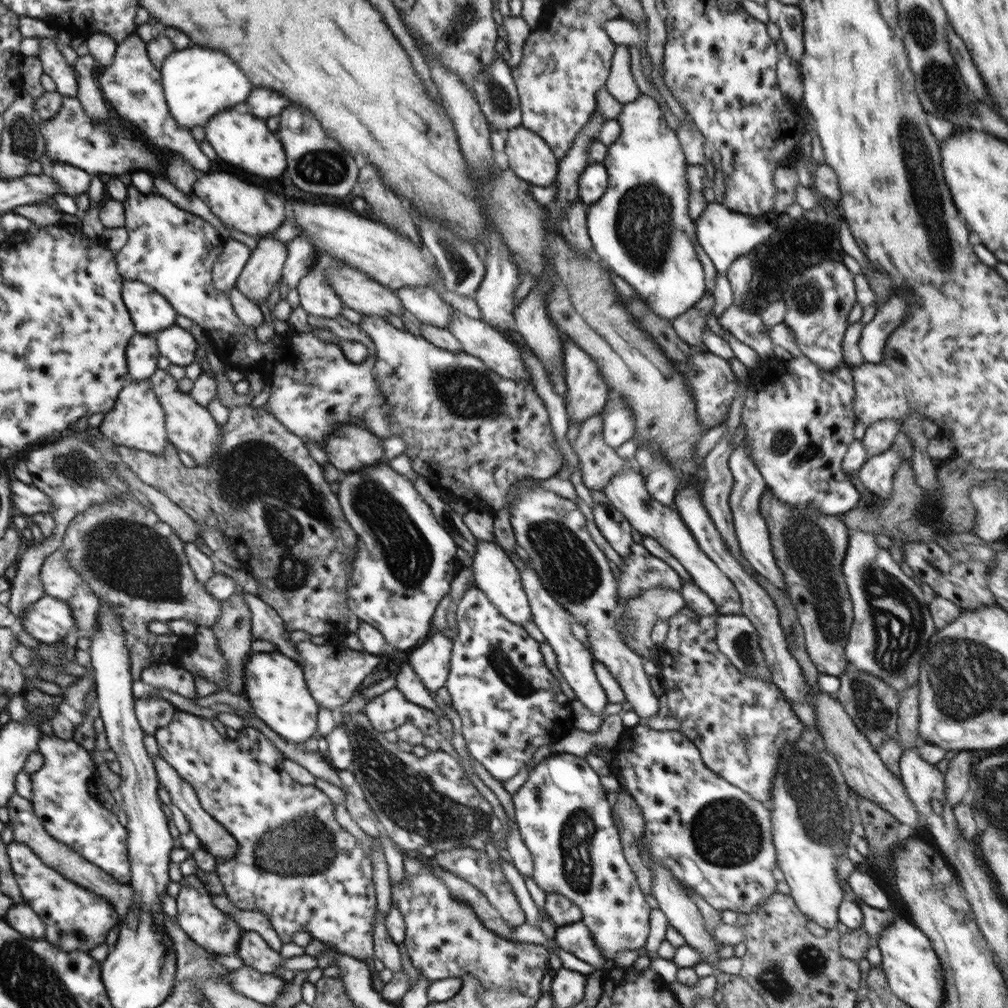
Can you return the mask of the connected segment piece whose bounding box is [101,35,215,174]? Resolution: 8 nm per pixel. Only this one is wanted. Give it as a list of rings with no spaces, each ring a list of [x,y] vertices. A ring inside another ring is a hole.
[[[138,35],[129,36],[117,44],[114,62],[104,69],[101,79],[103,97],[111,112],[124,120],[132,130],[139,132],[148,144],[161,148],[161,152],[181,154],[201,174],[215,171],[210,158],[202,152],[186,126],[179,126],[166,104],[161,85],[161,72],[152,65],[147,44]]]

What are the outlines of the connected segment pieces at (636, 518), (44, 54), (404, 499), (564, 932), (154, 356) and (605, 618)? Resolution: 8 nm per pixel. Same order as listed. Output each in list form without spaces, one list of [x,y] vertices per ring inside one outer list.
[[[624,469],[610,479],[603,493],[628,520],[632,529],[642,536],[650,536],[662,545],[690,573],[692,582],[715,602],[720,615],[741,614],[741,596],[735,584],[714,564],[714,561],[698,546],[690,530],[675,507],[664,506],[654,500],[645,487],[644,477],[632,469]]]
[[[40,37],[38,39],[40,40],[40,54],[37,58],[42,62],[43,72],[54,80],[57,91],[62,96],[76,96],[79,82],[76,81],[72,67],[66,64],[53,38]]]
[[[385,460],[341,475],[335,486],[345,519],[358,538],[351,573],[347,580],[347,605],[360,621],[371,624],[386,639],[390,649],[407,651],[425,640],[440,601],[449,594],[456,573],[457,544],[452,536],[436,522],[430,505],[416,490],[411,480],[394,472]]]
[[[581,921],[556,928],[555,940],[558,947],[570,952],[579,960],[588,964],[592,963],[597,970],[603,968],[603,962],[606,959],[602,957],[600,949],[596,947],[596,941],[592,939],[588,927]]]
[[[137,332],[127,344],[127,369],[131,380],[147,380],[157,369],[159,353],[154,334]]]
[[[541,487],[523,488],[512,503],[510,524],[516,543],[528,552],[529,564],[542,586],[562,608],[587,628],[593,658],[608,668],[640,722],[656,716],[660,708],[659,697],[652,690],[649,676],[643,670],[644,660],[621,640],[613,628],[613,624],[620,619],[617,580],[608,565],[607,556],[592,541],[587,519],[577,503]]]

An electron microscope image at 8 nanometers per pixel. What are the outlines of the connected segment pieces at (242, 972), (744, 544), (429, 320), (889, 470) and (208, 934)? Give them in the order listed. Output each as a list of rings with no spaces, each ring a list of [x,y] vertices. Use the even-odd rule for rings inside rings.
[[[242,965],[227,974],[227,980],[231,987],[250,1000],[273,1006],[282,994],[287,981],[277,977],[273,973],[264,974],[258,972],[250,965]]]
[[[742,442],[736,450],[733,450],[728,460],[728,468],[734,477],[734,484],[729,496],[729,505],[733,514],[734,532],[736,540],[744,558],[755,568],[758,574],[762,574],[766,580],[770,580],[776,588],[787,592],[787,586],[780,568],[776,564],[768,536],[768,525],[759,511],[761,498],[767,490],[767,484],[762,474],[756,470],[756,464],[750,454],[745,442]]]
[[[402,287],[396,290],[401,304],[418,320],[432,326],[447,328],[453,315],[452,306],[446,303],[432,287]]]
[[[890,448],[886,453],[868,459],[859,469],[858,478],[872,494],[888,500],[892,492],[892,480],[896,472],[900,470],[902,460],[904,458]]]
[[[196,875],[183,877],[179,884],[176,920],[182,930],[186,932],[186,936],[206,949],[208,953],[214,955],[236,954],[238,956],[240,938],[242,938],[242,930],[238,928],[238,924],[232,918],[228,918],[226,914],[222,914],[218,908],[214,908],[208,890],[204,888],[204,884],[196,878]]]

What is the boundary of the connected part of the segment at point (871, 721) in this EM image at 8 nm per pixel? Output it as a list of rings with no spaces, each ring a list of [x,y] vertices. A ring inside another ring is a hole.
[[[849,663],[846,671],[838,677],[840,680],[837,699],[842,703],[844,710],[856,725],[856,728],[868,739],[874,749],[882,746],[882,743],[897,734],[897,718],[899,697],[895,690],[878,677],[858,671],[854,664]]]

